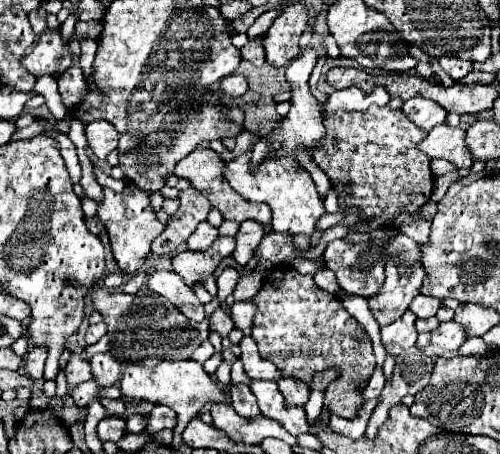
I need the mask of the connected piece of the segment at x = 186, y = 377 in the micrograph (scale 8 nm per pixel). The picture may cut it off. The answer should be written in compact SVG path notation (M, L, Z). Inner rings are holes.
M165 360L155 370L131 364L131 366L127 366L127 370L121 378L121 394L125 398L149 400L155 404L171 406L179 416L177 428L181 428L181 430L187 426L189 420L193 420L197 416L201 406L205 406L207 402L225 402L227 400L227 394L221 390L219 382L211 374L207 374L201 368L201 364L195 360L179 360L179 362Z

